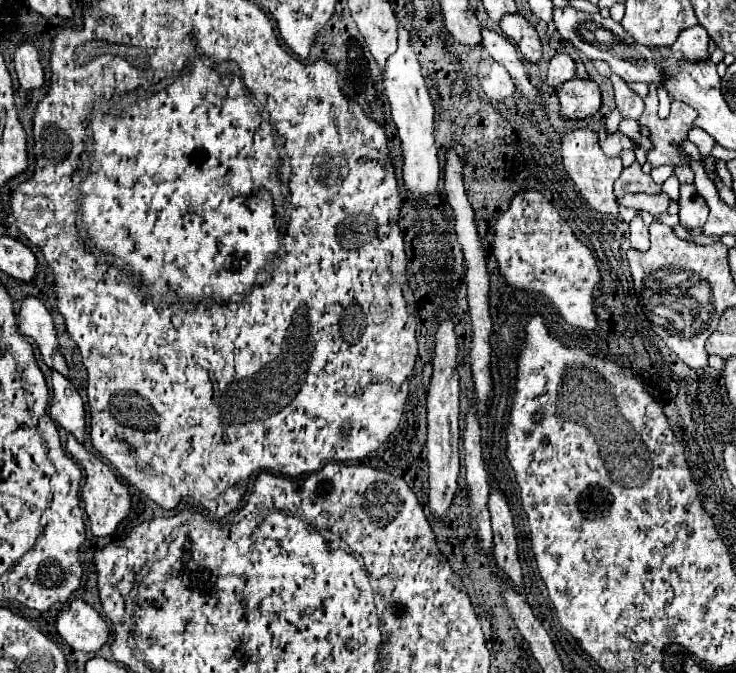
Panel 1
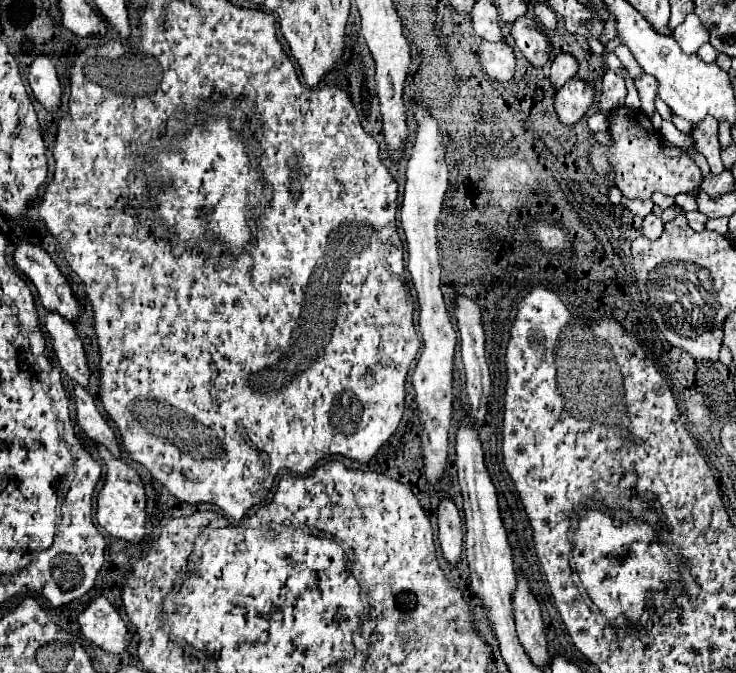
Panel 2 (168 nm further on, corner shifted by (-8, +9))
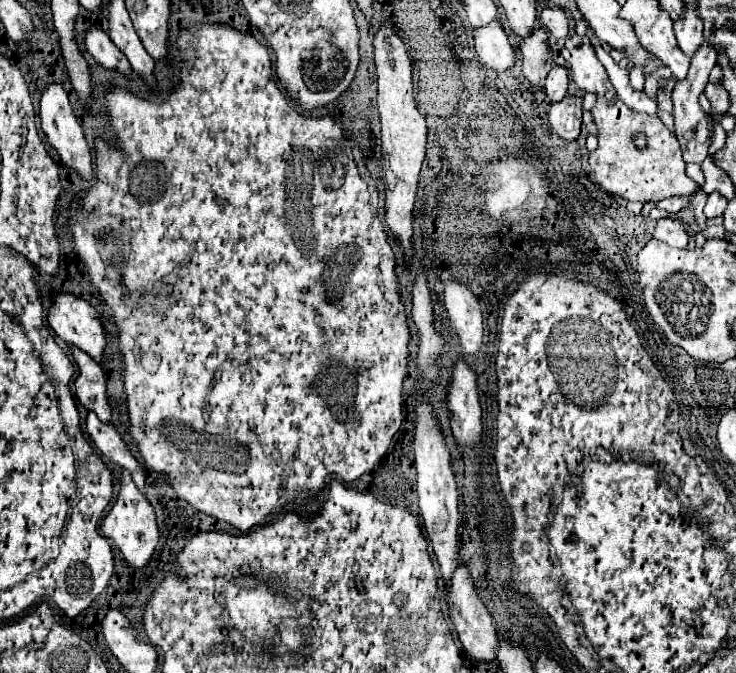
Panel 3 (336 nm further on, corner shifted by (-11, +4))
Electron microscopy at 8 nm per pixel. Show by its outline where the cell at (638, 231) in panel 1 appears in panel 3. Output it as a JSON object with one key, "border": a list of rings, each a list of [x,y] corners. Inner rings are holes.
{"border":[[[659,219],[653,231],[653,237],[671,245],[671,247],[687,247],[687,233],[677,219]]]}

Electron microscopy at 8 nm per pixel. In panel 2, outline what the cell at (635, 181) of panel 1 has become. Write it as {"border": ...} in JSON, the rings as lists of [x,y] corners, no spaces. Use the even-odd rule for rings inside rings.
{"border":[[[618,106],[608,114],[608,132],[612,136],[612,146],[604,146],[600,142],[592,144],[588,150],[588,162],[600,178],[612,182],[626,198],[650,198],[654,192],[662,192],[666,196],[676,196],[688,192],[700,182],[700,168],[688,156],[664,156],[660,134],[652,128],[652,122],[644,112],[632,110],[626,106]]]}

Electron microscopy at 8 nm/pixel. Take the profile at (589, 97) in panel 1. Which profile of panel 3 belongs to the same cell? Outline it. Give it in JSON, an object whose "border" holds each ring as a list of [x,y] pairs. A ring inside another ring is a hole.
{"border":[[[565,95],[561,101],[557,103],[551,103],[551,109],[549,109],[549,123],[551,123],[551,129],[567,139],[567,141],[573,141],[579,137],[581,133],[581,97],[575,97],[575,95]]]}

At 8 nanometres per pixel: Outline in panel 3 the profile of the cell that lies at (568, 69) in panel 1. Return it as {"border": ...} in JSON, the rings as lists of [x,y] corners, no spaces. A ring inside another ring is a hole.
{"border":[[[555,65],[547,79],[545,79],[545,91],[551,101],[561,101],[567,95],[567,85],[569,85],[569,69]]]}

